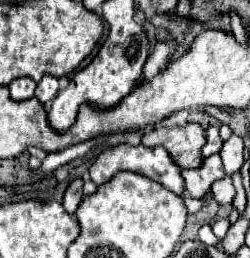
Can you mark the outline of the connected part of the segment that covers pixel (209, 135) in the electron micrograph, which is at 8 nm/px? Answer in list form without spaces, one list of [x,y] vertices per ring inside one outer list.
[[[208,127],[206,129],[206,145],[202,149],[202,155],[204,157],[210,157],[214,153],[220,153],[222,149],[222,139],[220,139],[220,133],[218,133],[218,127]]]

